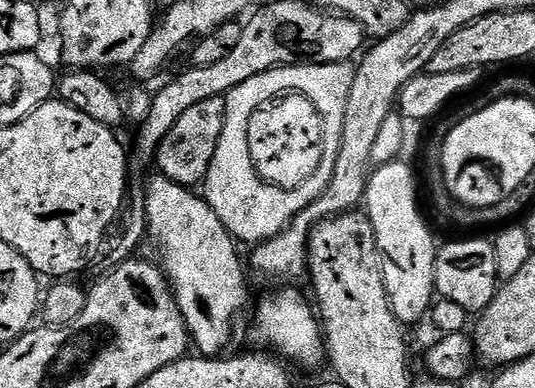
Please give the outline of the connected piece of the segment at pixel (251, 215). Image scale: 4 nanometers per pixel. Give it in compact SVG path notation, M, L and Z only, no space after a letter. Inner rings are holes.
M292 63L290 65L280 65L269 69L265 73L257 73L257 77L249 77L249 81L237 85L237 89L227 92L225 96L225 125L221 129L221 141L217 141L217 153L213 153L213 165L209 165L209 173L204 177L201 184L201 194L206 199L213 213L221 217L221 225L229 232L232 239L240 244L251 243L258 245L264 243L266 239L277 237L277 233L284 231L325 189L331 184L333 169L337 165L337 153L341 149L341 124L345 122L345 101L349 101L349 85L353 85L354 70L347 63ZM285 89L298 89L300 92L307 92L313 100L313 104L318 104L319 111L323 113L321 118L324 138L327 140L327 147L322 154L323 164L315 171L312 182L306 183L300 190L293 193L272 191L265 189L262 178L258 174L251 172L251 114L258 112L262 108L264 101L275 92L285 91Z

